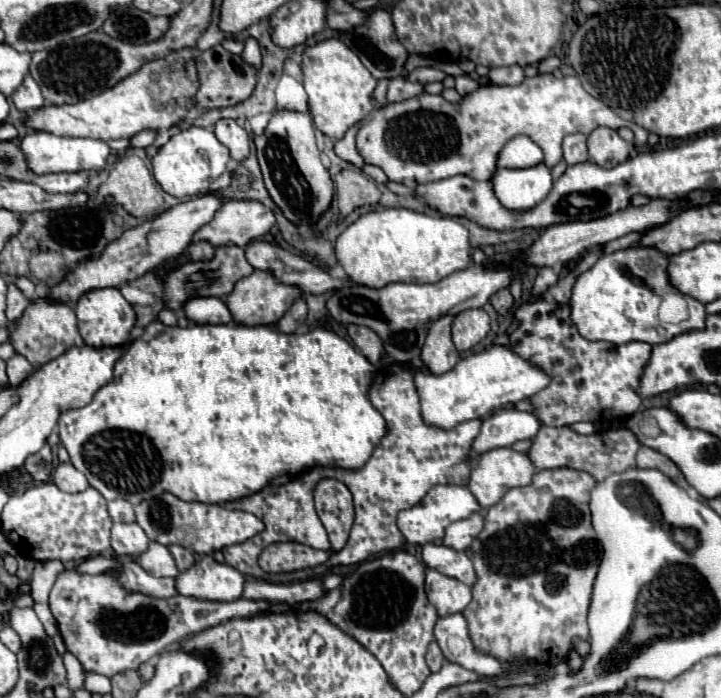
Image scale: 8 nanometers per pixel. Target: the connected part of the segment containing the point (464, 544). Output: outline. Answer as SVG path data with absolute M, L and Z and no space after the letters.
M473 513L471 517L451 523L447 527L445 537L443 537L443 545L451 547L455 551L465 551L471 545L471 541L479 535L481 529L483 529L483 515Z

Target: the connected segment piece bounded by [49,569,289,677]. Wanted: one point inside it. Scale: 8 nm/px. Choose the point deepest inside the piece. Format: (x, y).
(109, 630)

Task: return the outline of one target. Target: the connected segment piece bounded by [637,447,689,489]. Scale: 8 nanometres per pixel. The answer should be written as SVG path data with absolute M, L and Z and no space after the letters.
M641 447L639 453L637 453L637 467L653 467L653 469L659 469L663 471L663 475L667 475L675 485L683 487L683 489L689 489L689 483L685 481L683 473L677 469L677 465L667 459L665 455L657 453L655 449L649 449L649 447Z

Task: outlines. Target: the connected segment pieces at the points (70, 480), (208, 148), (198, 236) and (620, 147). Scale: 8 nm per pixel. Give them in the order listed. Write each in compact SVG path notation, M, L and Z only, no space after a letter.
M59 463L59 467L53 473L53 483L65 493L79 493L89 487L85 475L77 471L71 463Z
M189 127L173 135L159 151L155 153L151 167L157 183L163 187L165 193L173 197L193 197L197 193L207 193L211 181L227 171L229 165L229 149L219 143L213 129L203 127Z
M229 199L227 203L223 203L223 211L219 211L219 215L215 215L215 219L207 223L207 227L195 231L191 243L205 241L211 243L213 247L221 245L245 247L257 237L263 237L273 225L275 215L263 203Z
M599 127L587 137L589 161L599 167L615 167L629 159L629 143L615 129Z

